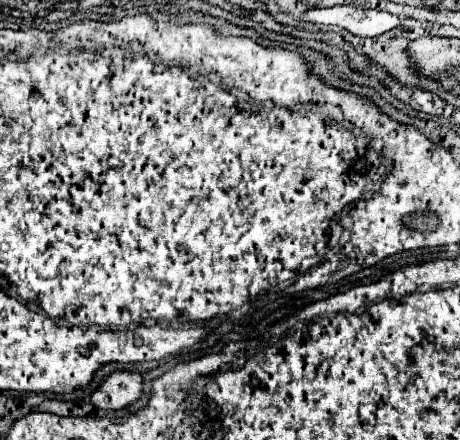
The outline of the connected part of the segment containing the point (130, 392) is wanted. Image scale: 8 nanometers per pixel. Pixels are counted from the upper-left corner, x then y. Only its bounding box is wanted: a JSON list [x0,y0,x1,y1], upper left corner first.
[91,372,143,412]

